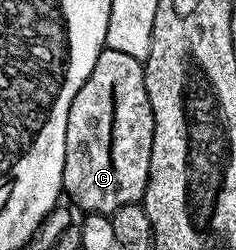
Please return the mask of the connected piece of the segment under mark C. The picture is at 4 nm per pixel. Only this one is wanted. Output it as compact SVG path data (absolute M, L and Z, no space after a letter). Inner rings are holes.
M105 47L70 103L63 192L85 214L111 215L118 207L137 204L146 191L153 143L154 111L146 95L143 64L134 55Z

